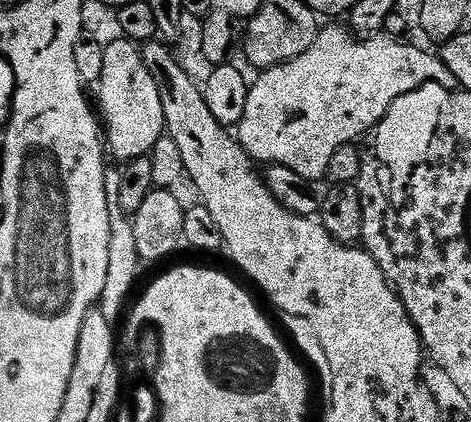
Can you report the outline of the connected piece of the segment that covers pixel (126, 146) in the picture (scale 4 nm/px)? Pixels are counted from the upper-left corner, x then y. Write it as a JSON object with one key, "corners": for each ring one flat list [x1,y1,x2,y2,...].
{"corners":[[104,48,105,63,101,71,101,79,97,82,99,89,99,105,97,101,97,109,101,114,102,124,105,126,105,145,113,156,119,160,119,163,126,163,145,157,157,142,165,136,165,122,163,119,163,108,161,107,161,99,154,88,147,89,127,89,127,53,123,49]]}

